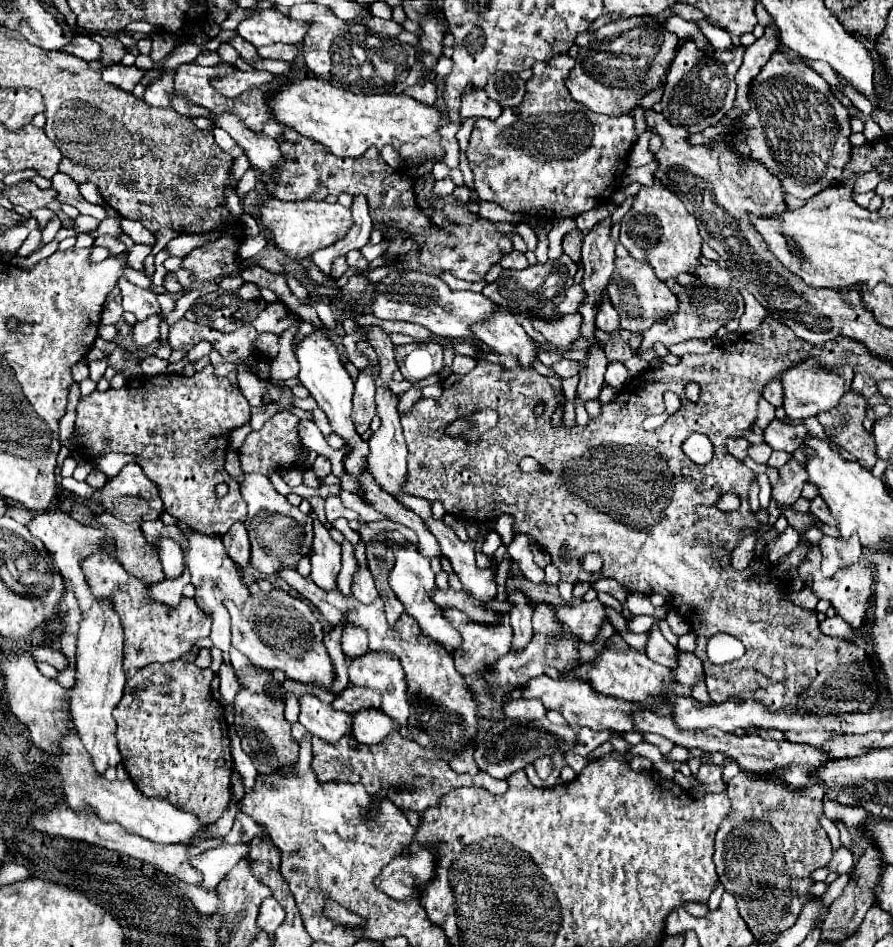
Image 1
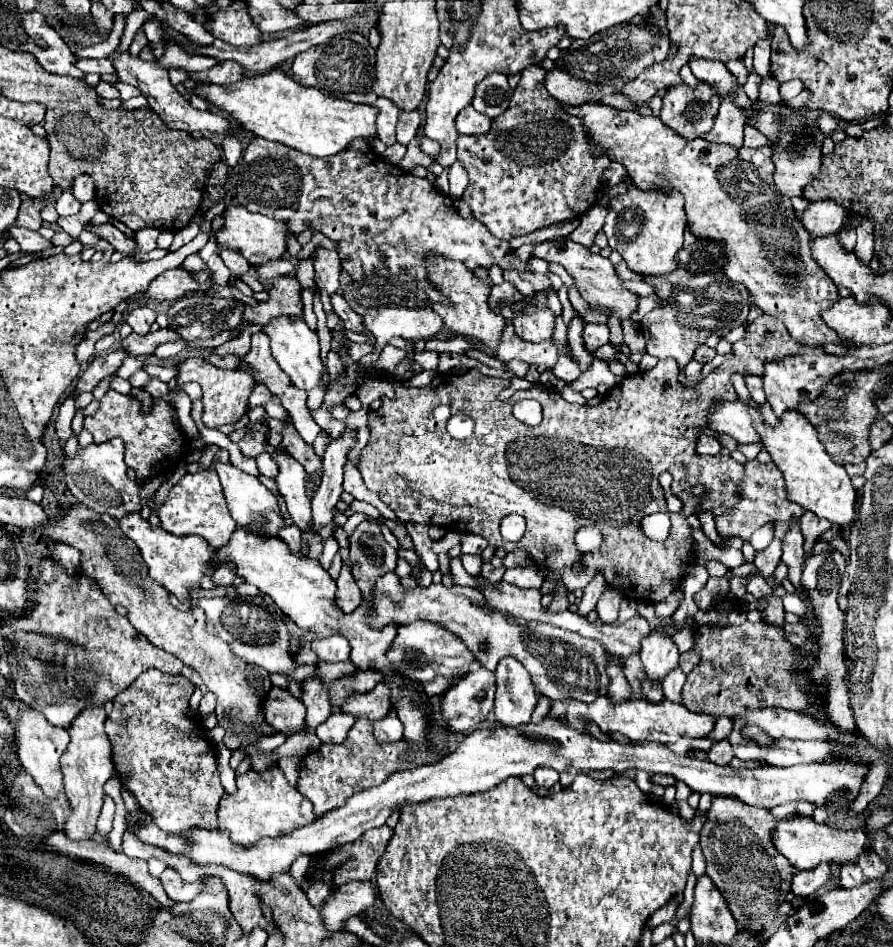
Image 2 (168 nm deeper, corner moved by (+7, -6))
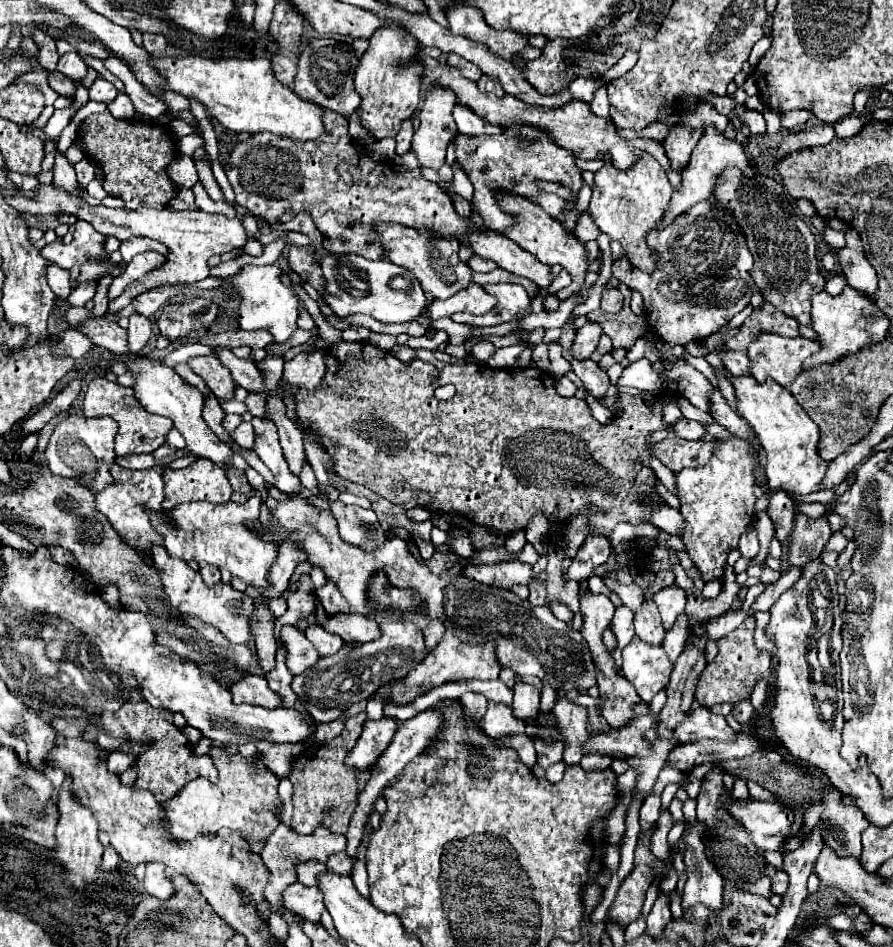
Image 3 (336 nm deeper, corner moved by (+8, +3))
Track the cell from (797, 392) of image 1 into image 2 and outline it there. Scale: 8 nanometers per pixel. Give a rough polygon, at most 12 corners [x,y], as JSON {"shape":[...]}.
{"shape":[[787,355],[765,365],[775,415],[815,401],[851,369],[837,355]]}

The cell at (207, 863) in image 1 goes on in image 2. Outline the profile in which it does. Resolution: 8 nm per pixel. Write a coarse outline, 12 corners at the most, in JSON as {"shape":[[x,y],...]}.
{"shape":[[175,869],[159,875],[173,901],[191,901],[207,877],[183,883]]}

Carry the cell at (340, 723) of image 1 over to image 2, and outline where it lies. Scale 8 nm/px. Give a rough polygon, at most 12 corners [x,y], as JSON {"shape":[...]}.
{"shape":[[273,687],[267,723],[285,735],[303,731],[305,705]]}

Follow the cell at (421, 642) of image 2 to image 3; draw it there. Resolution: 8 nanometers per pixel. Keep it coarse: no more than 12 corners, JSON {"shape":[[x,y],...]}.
{"shape":[[412,622],[344,644],[292,690],[318,724],[340,718],[426,658]]}

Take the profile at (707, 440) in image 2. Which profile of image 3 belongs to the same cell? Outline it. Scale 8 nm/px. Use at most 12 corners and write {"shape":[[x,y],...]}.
{"shape":[[678,418],[672,432],[684,440],[700,440],[704,426]]}

